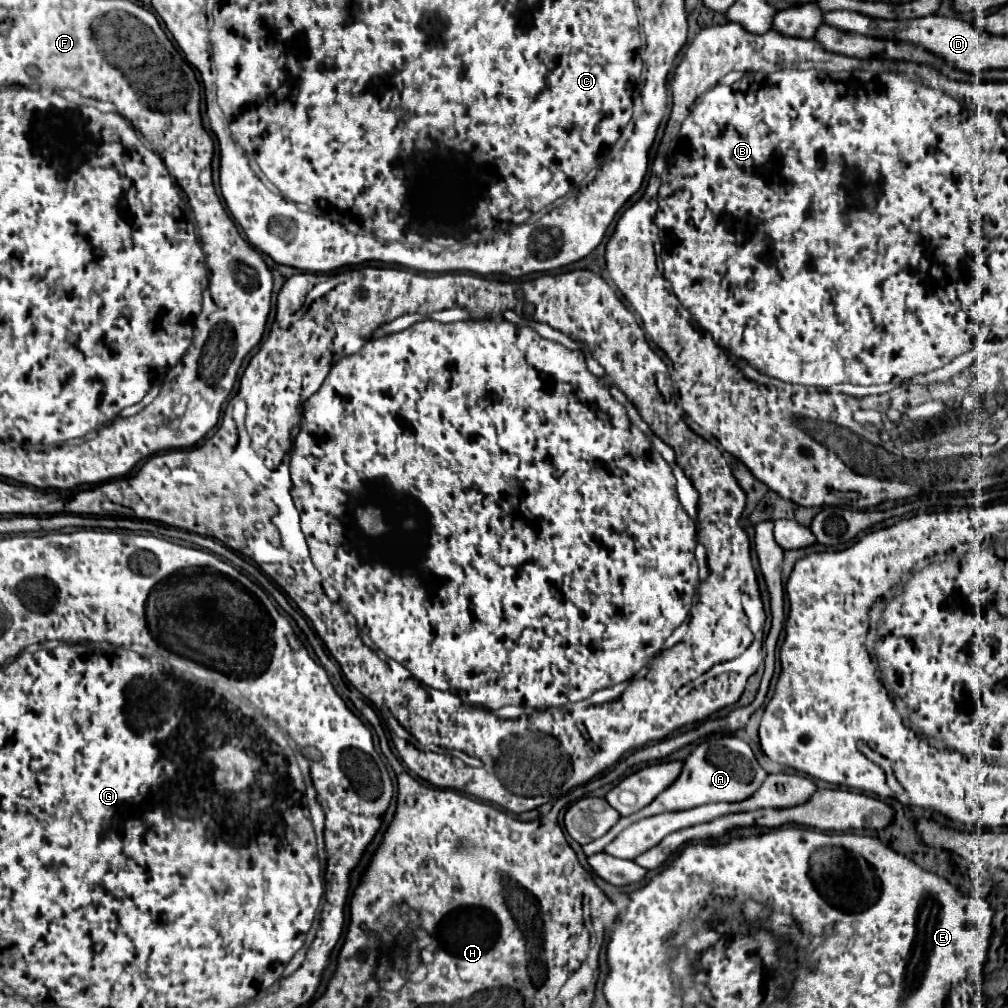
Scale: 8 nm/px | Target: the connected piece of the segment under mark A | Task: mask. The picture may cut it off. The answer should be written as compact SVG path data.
M716 735L710 737L702 743L698 743L690 755L684 759L684 767L682 773L676 777L676 781L666 787L650 805L646 805L644 809L628 815L628 817L620 817L618 823L600 839L590 841L588 845L582 847L582 851L586 855L592 853L600 853L604 851L604 847L628 825L650 817L650 815L658 815L658 813L666 813L666 811L684 811L690 807L698 807L704 803L716 803L716 801L740 801L746 799L750 795L754 795L754 791L760 787L760 783L766 779L766 771L760 767L760 763L756 761L750 745L742 739L738 739L736 735Z

